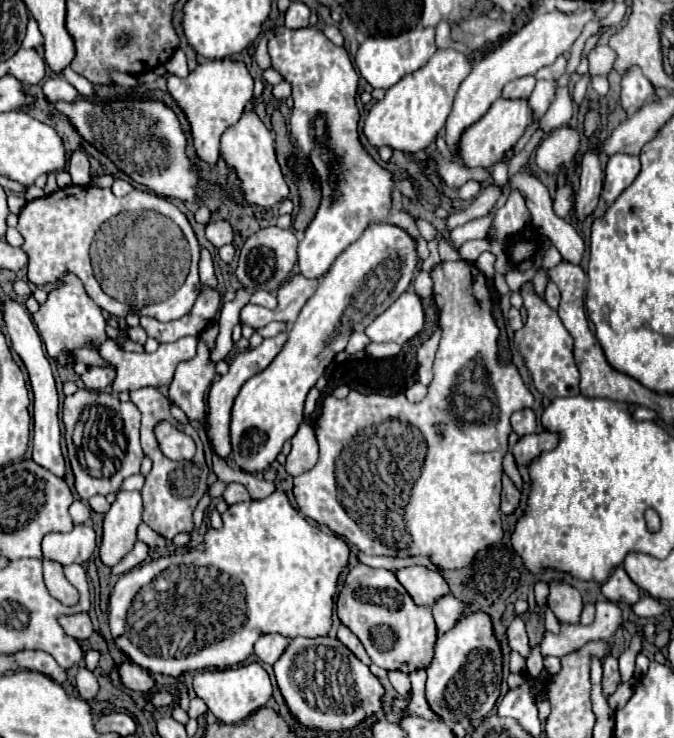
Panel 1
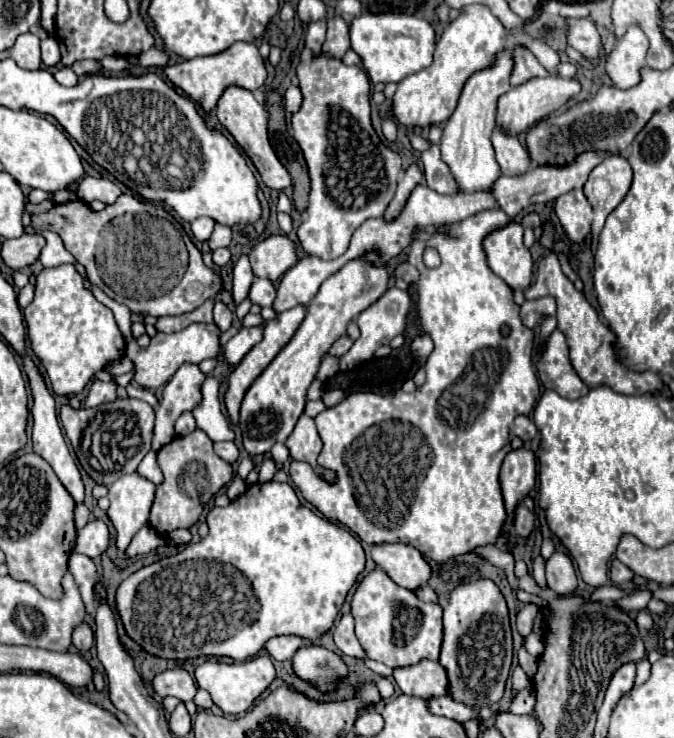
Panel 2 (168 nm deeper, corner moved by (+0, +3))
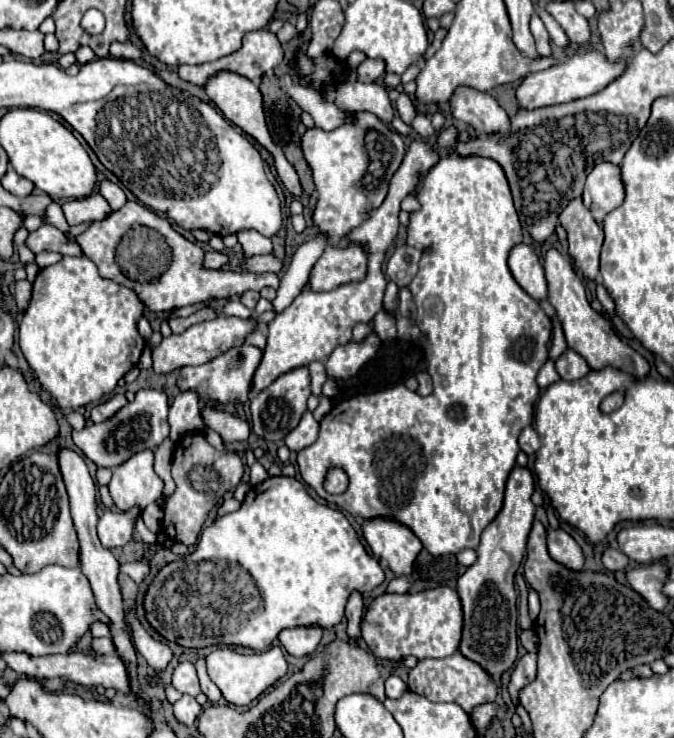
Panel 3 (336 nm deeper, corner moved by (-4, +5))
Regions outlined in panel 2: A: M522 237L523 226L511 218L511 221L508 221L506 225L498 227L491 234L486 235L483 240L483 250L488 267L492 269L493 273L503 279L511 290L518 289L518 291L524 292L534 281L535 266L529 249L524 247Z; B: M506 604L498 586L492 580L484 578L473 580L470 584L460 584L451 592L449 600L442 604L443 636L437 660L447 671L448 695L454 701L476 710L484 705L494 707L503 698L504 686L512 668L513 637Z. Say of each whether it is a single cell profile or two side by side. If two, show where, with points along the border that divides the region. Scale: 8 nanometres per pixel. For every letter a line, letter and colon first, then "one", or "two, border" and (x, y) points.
A: one
B: one

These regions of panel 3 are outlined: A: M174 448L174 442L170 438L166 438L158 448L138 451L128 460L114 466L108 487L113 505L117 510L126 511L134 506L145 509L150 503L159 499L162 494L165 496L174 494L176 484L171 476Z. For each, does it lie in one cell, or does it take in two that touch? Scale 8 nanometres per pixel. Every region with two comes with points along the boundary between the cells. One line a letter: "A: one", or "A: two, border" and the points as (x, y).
A: two, border (154, 450), (153, 469), (163, 483), (163, 493)

